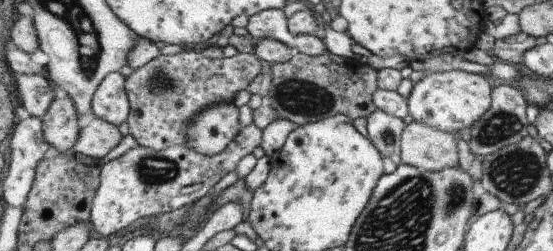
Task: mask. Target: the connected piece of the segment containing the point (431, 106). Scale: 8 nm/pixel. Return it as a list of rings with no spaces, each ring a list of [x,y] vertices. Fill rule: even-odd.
[[[462,70],[429,72],[414,84],[408,96],[409,115],[413,120],[453,134],[471,129],[491,108],[489,77]]]

